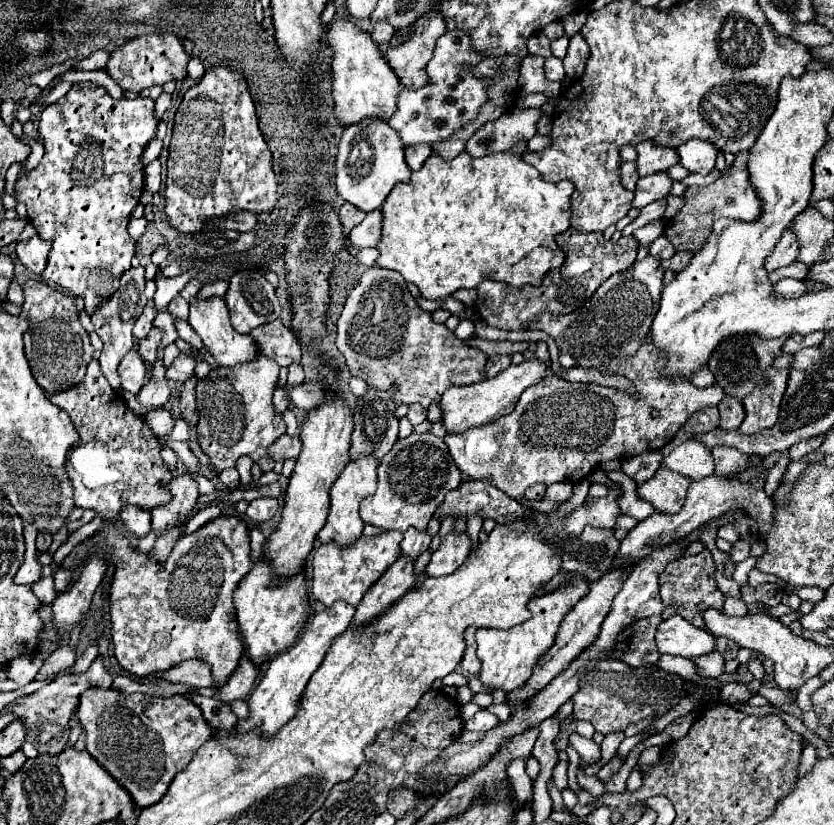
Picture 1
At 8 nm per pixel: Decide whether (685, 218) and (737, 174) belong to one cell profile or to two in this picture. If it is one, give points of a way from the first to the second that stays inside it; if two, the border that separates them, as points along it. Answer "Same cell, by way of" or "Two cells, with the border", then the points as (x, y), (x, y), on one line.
Same cell, by way of (684, 215)

